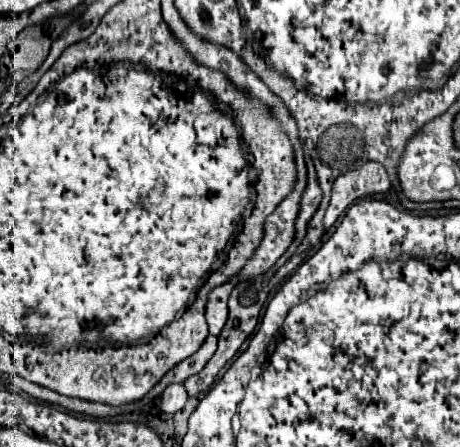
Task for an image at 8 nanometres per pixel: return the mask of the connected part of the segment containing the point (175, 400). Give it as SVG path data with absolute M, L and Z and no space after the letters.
M168 385L166 391L162 393L162 405L160 405L160 409L164 413L174 415L176 411L180 411L184 407L186 399L188 399L188 395L186 395L184 385Z

